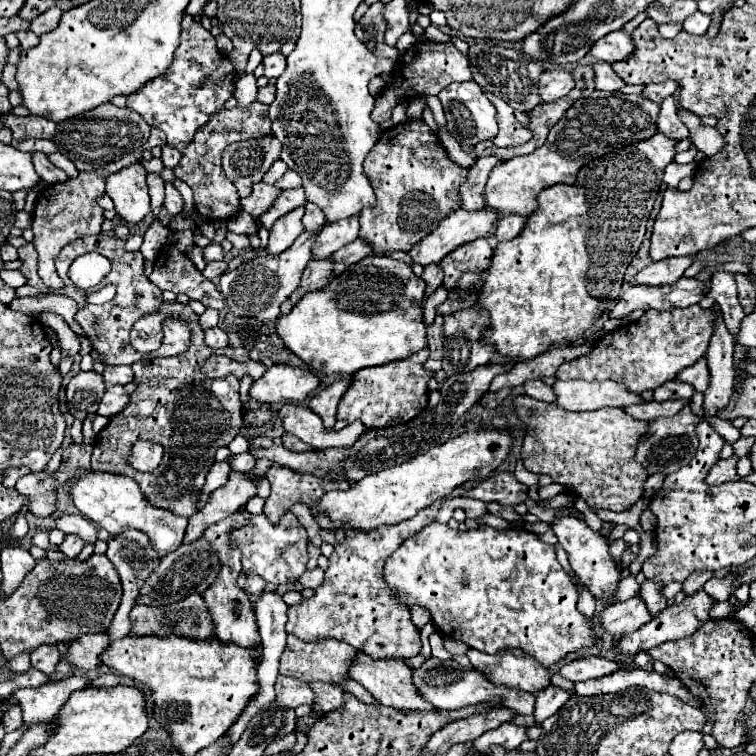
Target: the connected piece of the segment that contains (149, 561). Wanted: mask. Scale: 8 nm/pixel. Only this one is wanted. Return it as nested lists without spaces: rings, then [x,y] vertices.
[[[134,530],[124,532],[124,534],[118,536],[118,538],[110,538],[110,540],[108,540],[108,552],[106,552],[106,556],[108,556],[108,560],[114,564],[114,568],[118,570],[120,580],[122,580],[122,588],[124,588],[124,596],[122,596],[120,608],[118,608],[118,612],[116,612],[110,628],[108,628],[110,638],[116,640],[116,638],[126,638],[126,636],[132,632],[132,624],[130,624],[130,618],[128,618],[128,616],[130,616],[130,610],[132,610],[132,606],[134,606],[134,596],[138,596],[138,588],[142,588],[142,584],[148,580],[150,572],[152,572],[154,568],[158,568],[160,558],[158,558],[158,554],[154,552],[154,548],[150,546],[148,536],[146,536],[144,532],[134,532]]]

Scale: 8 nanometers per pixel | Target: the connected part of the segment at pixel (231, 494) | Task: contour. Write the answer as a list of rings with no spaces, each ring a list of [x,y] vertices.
[[[256,460],[256,466],[250,470],[250,478],[246,478],[244,472],[236,472],[236,470],[230,470],[230,476],[228,476],[228,482],[226,486],[218,488],[208,504],[204,506],[204,510],[196,512],[190,522],[188,522],[188,528],[186,528],[186,536],[184,536],[184,542],[192,542],[196,538],[202,536],[204,528],[208,528],[210,524],[234,514],[238,508],[246,506],[246,502],[250,498],[254,498],[256,494],[256,480],[260,480],[266,470],[272,466],[272,460]]]

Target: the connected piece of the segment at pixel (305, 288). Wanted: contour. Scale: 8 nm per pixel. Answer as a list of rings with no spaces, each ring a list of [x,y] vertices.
[[[312,260],[312,262],[308,262],[306,272],[302,274],[300,286],[298,286],[298,288],[292,292],[292,296],[280,306],[280,314],[286,316],[286,314],[296,306],[296,302],[298,302],[304,294],[326,288],[326,284],[328,284],[330,280],[332,280],[332,264],[330,264],[330,260]]]

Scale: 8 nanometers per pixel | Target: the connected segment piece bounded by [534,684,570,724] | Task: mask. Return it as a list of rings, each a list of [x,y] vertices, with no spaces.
[[[552,684],[546,690],[538,692],[536,694],[536,706],[534,706],[536,724],[542,724],[542,720],[546,720],[554,712],[558,712],[566,704],[568,698],[570,698],[568,690],[558,688],[558,686],[552,686]]]

